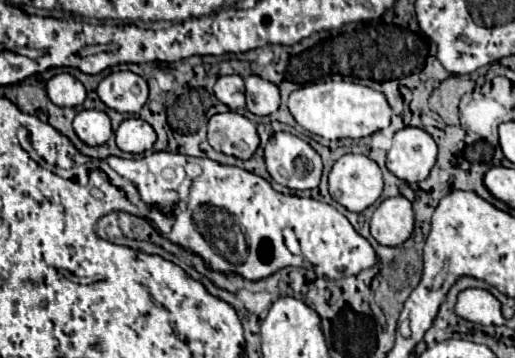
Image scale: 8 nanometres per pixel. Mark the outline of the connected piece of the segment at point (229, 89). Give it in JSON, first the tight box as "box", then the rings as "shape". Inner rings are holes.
{"box":[215,74,245,110],"shape":[[[229,74],[229,76],[219,76],[215,82],[215,94],[217,98],[227,104],[229,108],[237,110],[237,108],[245,108],[245,86],[243,86],[243,78],[237,74]]]}

